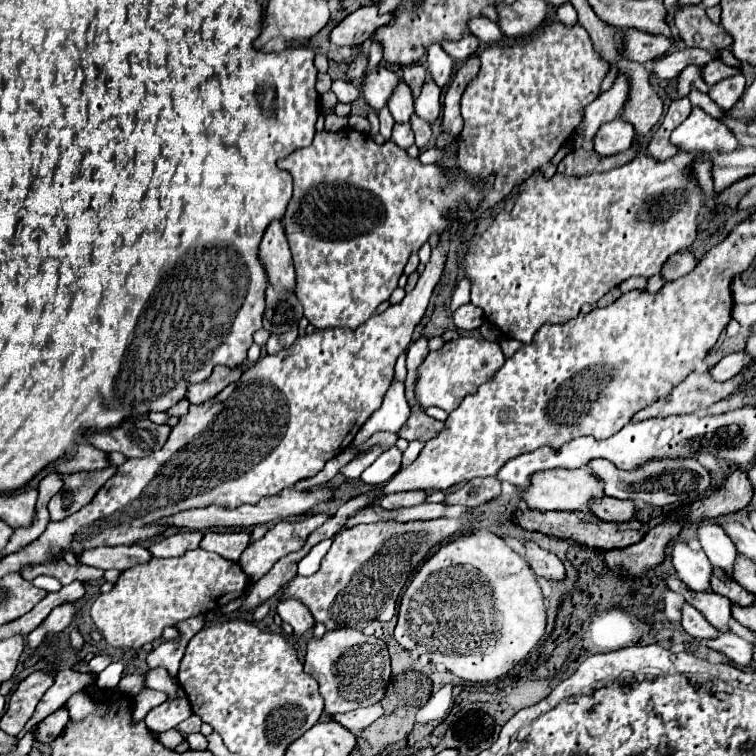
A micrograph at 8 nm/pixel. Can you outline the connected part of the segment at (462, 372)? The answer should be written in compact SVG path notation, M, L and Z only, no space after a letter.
M457 338L447 342L441 350L429 352L425 362L417 368L415 402L421 410L437 406L445 412L453 412L467 394L473 394L483 382L487 382L505 362L505 356L497 342Z

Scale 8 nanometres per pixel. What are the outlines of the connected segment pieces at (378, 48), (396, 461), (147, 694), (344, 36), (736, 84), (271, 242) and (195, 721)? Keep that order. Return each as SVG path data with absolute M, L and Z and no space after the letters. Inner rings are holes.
M373 40L371 50L369 50L369 70L373 70L381 62L381 58L383 58L383 46L381 46L381 42Z
M391 446L391 450L387 450L385 454L381 454L363 474L361 480L365 484L373 484L373 486L381 486L387 480L391 480L391 476L401 468L401 452Z
M141 690L135 696L135 706L133 706L133 718L135 720L143 720L147 716L149 710L153 710L155 706L159 706L161 702L167 700L165 692L157 692L157 690Z
M377 4L359 8L359 10L355 10L353 14L349 14L339 26L335 26L335 30L331 32L331 42L333 42L335 46L361 46L365 40L371 40L373 34L375 34L381 26L387 26L391 20L393 20L393 14L391 14L391 12L379 14L379 6L377 6Z
M737 74L737 76L731 76L731 78L723 78L715 86L711 86L709 98L715 104L719 104L723 110L729 110L741 98L743 90L745 90L745 76Z
M273 220L261 240L259 260L265 268L269 284L275 288L293 288L295 284L295 268L289 252L289 244L285 240L285 232L279 220Z
M189 716L187 720L183 720L179 726L177 726L177 730L183 734L183 736L187 736L187 734L200 732L201 729L201 718L199 716Z

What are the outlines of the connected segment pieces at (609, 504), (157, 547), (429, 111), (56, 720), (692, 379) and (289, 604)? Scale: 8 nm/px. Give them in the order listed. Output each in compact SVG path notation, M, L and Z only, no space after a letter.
M603 496L601 500L591 500L589 512L593 512L599 520L605 522L629 522L635 516L633 502L607 498L607 496Z
M171 534L153 542L149 546L149 552L151 556L157 558L171 558L171 556L181 556L187 550L199 548L199 542L201 542L201 534Z
M427 78L413 106L415 106L415 114L419 114L423 120L435 122L441 112L441 88L433 84L431 78Z
M65 708L55 710L53 714L49 714L43 722L37 724L35 728L35 740L41 744L49 744L55 740L55 736L59 736L61 728L69 722L69 714Z
M691 372L683 382L679 382L667 398L653 402L651 406L639 410L633 420L649 420L649 418L667 418L673 414L693 414L699 408L707 408L729 394L733 394L741 384L741 376L727 382L715 382L705 372Z
M295 598L281 600L277 604L277 614L281 616L283 622L293 626L293 632L297 636L301 636L307 628L311 628L315 624L313 616L309 614L309 608L305 604L301 604L301 600L295 600Z

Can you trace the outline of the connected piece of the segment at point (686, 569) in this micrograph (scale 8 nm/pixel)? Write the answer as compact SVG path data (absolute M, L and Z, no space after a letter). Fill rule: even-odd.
M675 542L671 548L671 562L679 580L685 582L687 588L697 592L709 590L709 572L713 566L703 550L693 550L685 542Z

